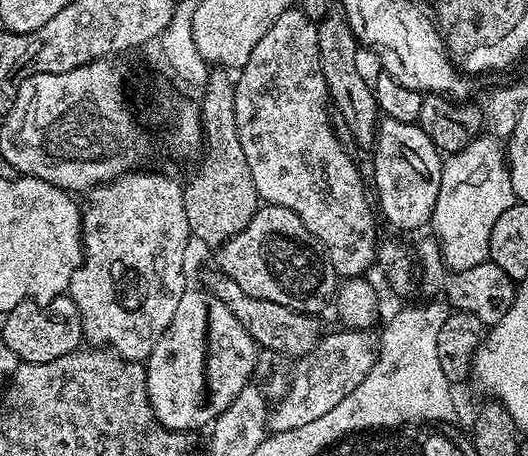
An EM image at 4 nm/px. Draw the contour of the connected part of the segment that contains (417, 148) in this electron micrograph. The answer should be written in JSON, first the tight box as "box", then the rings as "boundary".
{"box":[373,117,445,230],"boundary":[[[384,117],[375,136],[373,159],[373,194],[382,221],[384,218],[389,225],[399,230],[419,230],[426,222],[430,223],[433,210],[437,208],[437,192],[441,192],[441,172],[445,158],[420,126],[414,122],[401,123],[400,120]]]}

